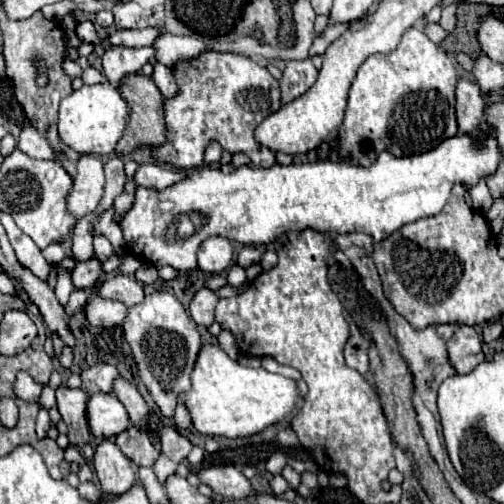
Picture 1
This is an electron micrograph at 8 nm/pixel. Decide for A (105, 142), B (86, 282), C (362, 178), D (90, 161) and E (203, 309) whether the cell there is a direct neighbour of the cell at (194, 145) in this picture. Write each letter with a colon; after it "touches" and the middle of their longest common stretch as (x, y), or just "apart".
A: apart
B: apart
C: touches (263, 166)
D: apart
E: apart

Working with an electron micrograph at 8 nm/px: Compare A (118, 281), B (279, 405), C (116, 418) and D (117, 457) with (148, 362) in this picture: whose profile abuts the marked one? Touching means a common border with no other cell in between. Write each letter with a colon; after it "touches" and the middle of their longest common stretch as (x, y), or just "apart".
A: touches (138, 303)
B: touches (189, 376)
C: apart
D: apart

